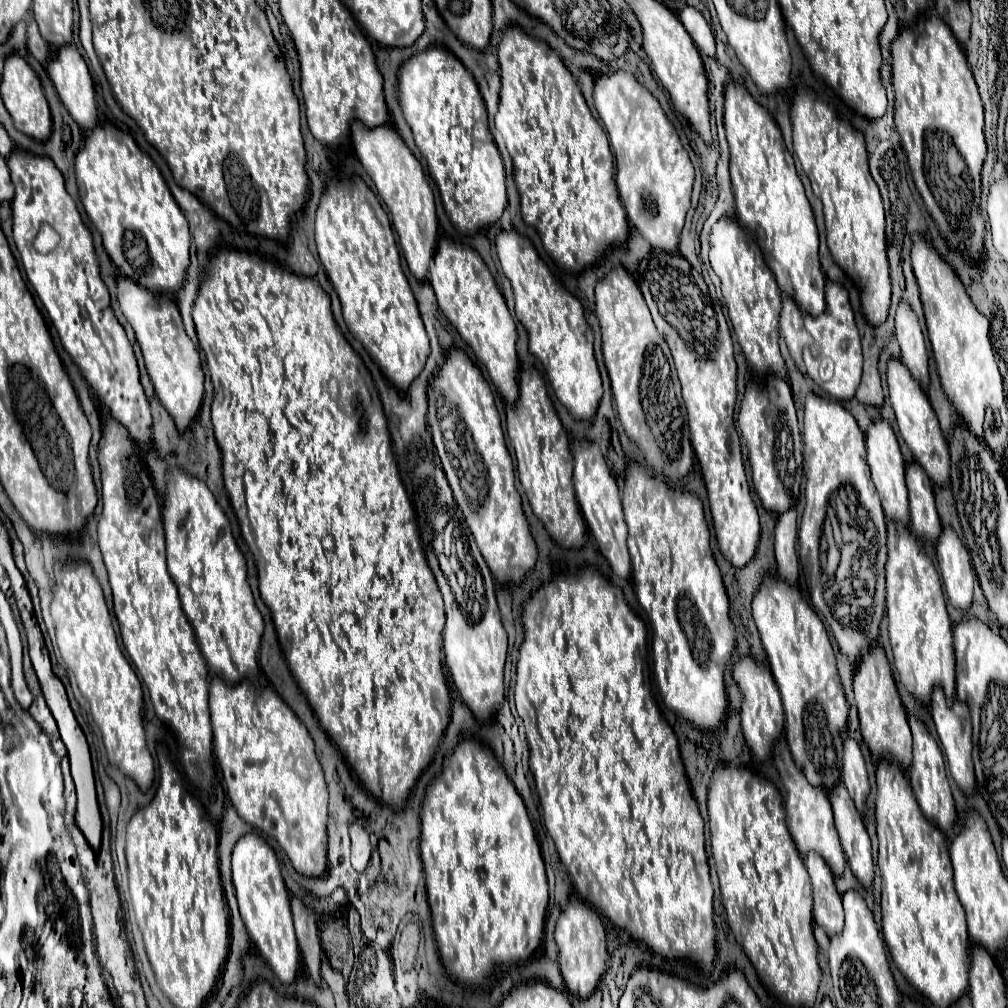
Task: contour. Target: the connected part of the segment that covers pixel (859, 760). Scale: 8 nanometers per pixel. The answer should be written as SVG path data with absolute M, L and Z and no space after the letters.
M843 733L841 739L843 739L843 773L841 773L841 779L843 779L851 799L855 801L859 813L863 813L865 811L865 797L869 793L865 759L863 759L859 743L853 737Z

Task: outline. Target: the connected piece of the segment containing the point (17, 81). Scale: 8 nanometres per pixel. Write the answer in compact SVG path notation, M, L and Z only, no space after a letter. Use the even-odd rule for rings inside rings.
M9 55L5 59L5 69L3 69L3 79L1 79L1 97L3 103L9 111L9 115L15 121L17 131L37 139L37 141L47 141L51 135L51 113L49 113L49 105L41 87L39 77L35 75L35 71L29 67L29 63L19 57L19 55Z

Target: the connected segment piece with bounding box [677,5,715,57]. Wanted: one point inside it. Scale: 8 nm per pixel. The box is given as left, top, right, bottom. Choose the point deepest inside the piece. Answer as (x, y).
(697, 27)

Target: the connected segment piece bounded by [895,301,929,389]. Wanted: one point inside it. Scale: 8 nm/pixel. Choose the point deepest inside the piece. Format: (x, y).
(913, 353)

